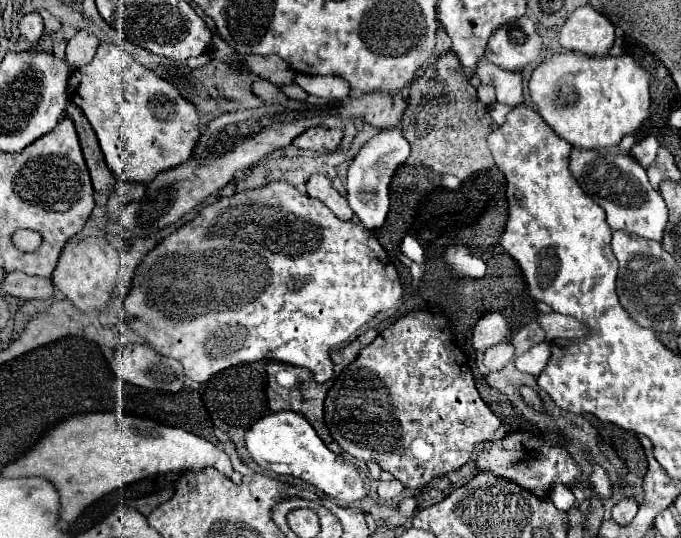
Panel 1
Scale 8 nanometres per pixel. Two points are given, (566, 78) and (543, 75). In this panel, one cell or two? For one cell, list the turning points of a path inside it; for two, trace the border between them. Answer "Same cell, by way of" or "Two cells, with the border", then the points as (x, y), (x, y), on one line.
Same cell, by way of (554, 83)

